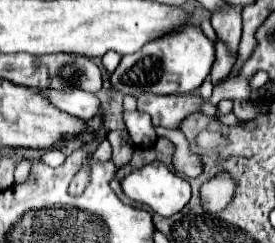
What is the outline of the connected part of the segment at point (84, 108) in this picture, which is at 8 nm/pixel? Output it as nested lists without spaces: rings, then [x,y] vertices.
[[[44,91],[44,95],[58,109],[62,109],[70,115],[76,115],[84,121],[102,115],[100,99],[92,93],[86,93],[86,91]]]

